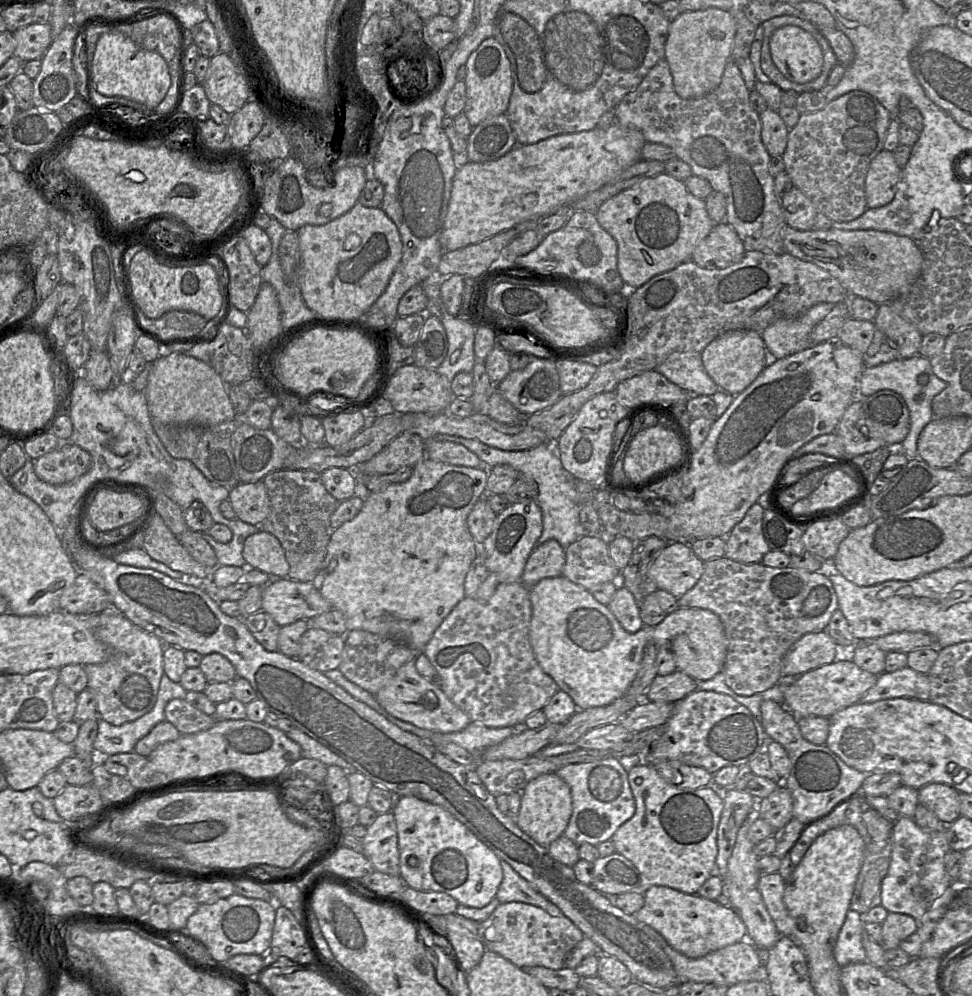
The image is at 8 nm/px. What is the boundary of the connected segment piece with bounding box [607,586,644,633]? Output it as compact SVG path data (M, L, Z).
M619 586L607 607L627 632L635 633L644 626L639 604L624 586Z

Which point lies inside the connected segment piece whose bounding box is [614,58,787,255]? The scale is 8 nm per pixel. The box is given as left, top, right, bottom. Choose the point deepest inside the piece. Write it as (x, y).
(719, 135)

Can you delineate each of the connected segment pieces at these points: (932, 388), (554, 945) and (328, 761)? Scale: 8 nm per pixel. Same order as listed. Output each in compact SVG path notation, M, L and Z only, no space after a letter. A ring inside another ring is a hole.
M918 354L911 358L897 358L893 361L878 366L865 368L859 381L859 397L867 398L881 390L892 390L900 394L904 399L910 413L910 430L904 441L895 450L902 452L912 459L918 457L917 442L924 427L933 420L932 401L936 395L942 392L947 383L939 379L933 372L930 359ZM928 374L927 385L918 382L918 376Z
M523 902L500 903L492 914L479 923L478 938L485 945L485 949L495 952L509 960L519 968L543 966L553 970L565 967L574 947L584 938L582 931L566 916L552 916L540 907Z
M294 727L287 732L286 735L289 739L300 745L303 758L319 760L327 767L333 765L338 766L342 768L347 775L357 772L357 770L344 759L328 750L298 728Z

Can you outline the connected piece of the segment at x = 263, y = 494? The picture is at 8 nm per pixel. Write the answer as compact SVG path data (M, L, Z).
M262 480L234 486L229 490L228 501L237 519L255 526L260 526L270 511L267 489Z

